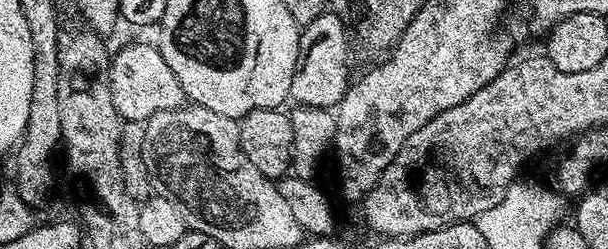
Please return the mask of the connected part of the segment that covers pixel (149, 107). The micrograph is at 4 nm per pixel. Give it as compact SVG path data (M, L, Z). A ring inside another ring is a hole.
M153 43L130 44L118 53L115 51L110 62L109 81L115 110L126 122L145 122L160 110L181 108L184 104L176 74L168 70L168 62L164 62Z

